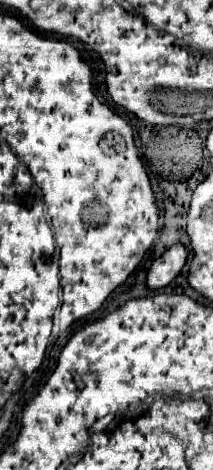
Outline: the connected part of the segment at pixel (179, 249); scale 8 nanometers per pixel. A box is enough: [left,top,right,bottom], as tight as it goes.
[148,243,188,289]

